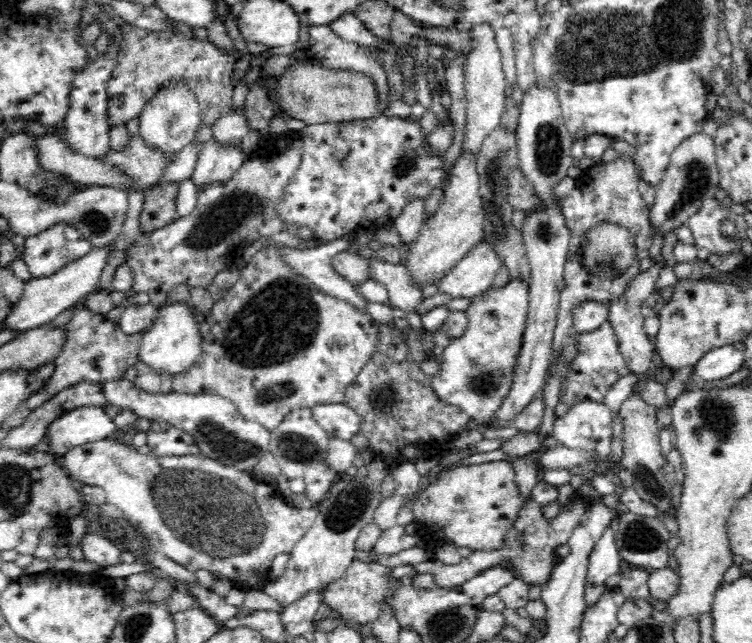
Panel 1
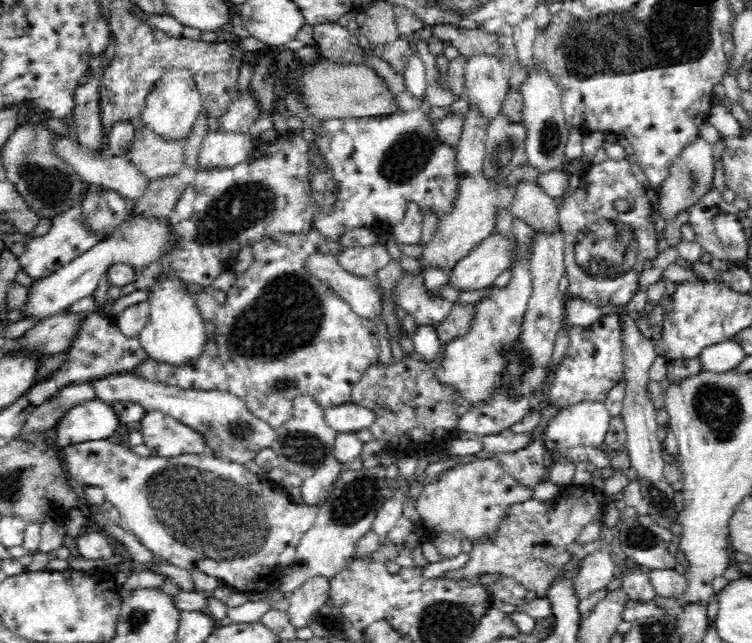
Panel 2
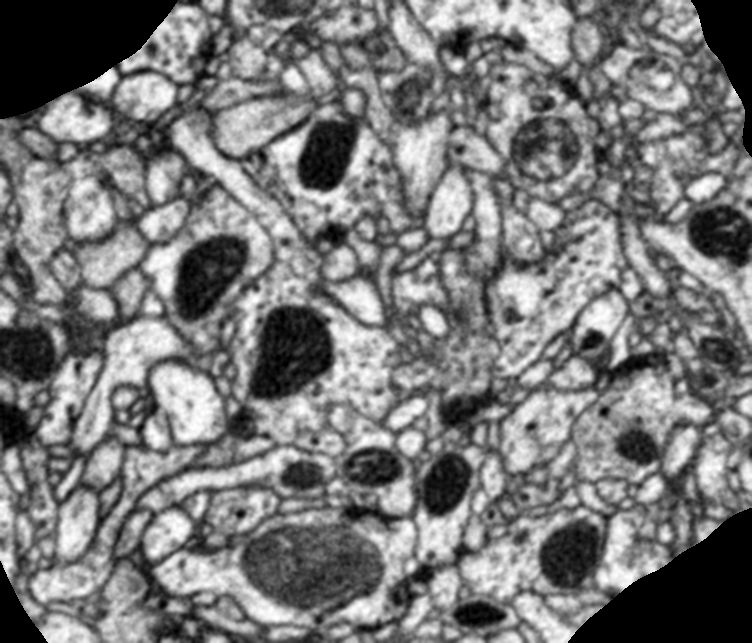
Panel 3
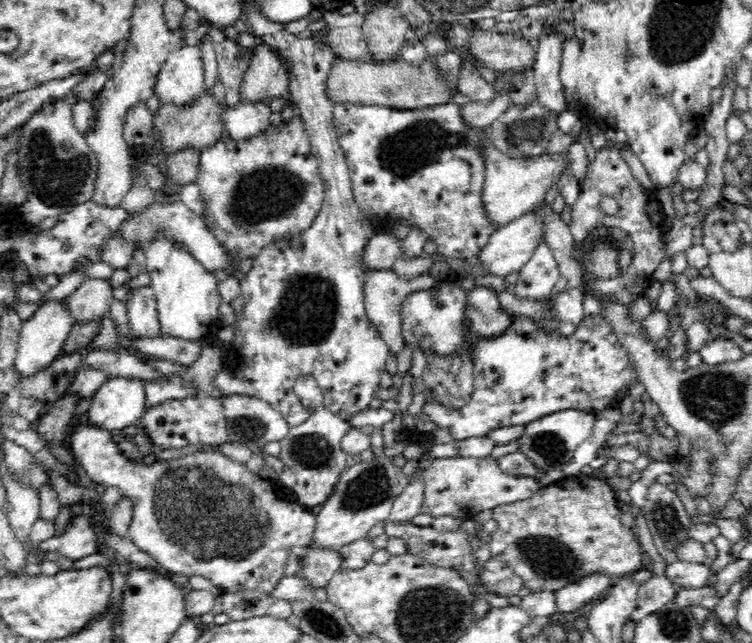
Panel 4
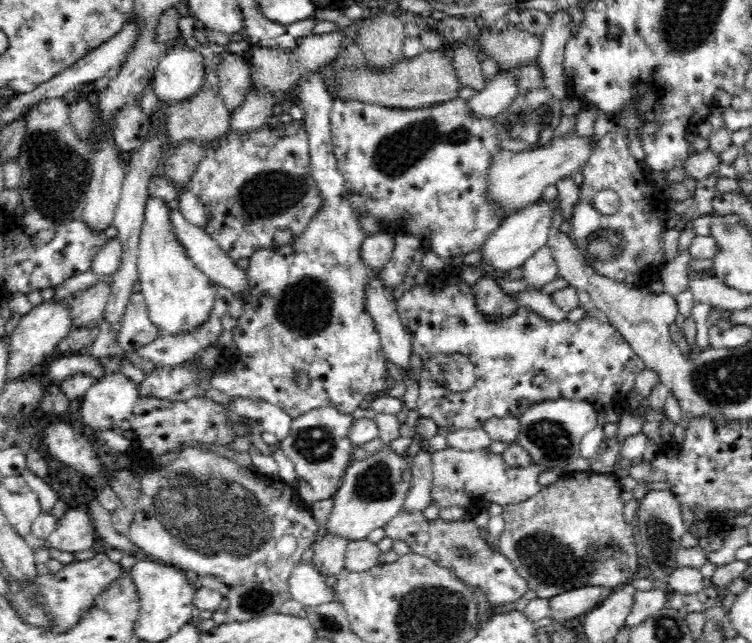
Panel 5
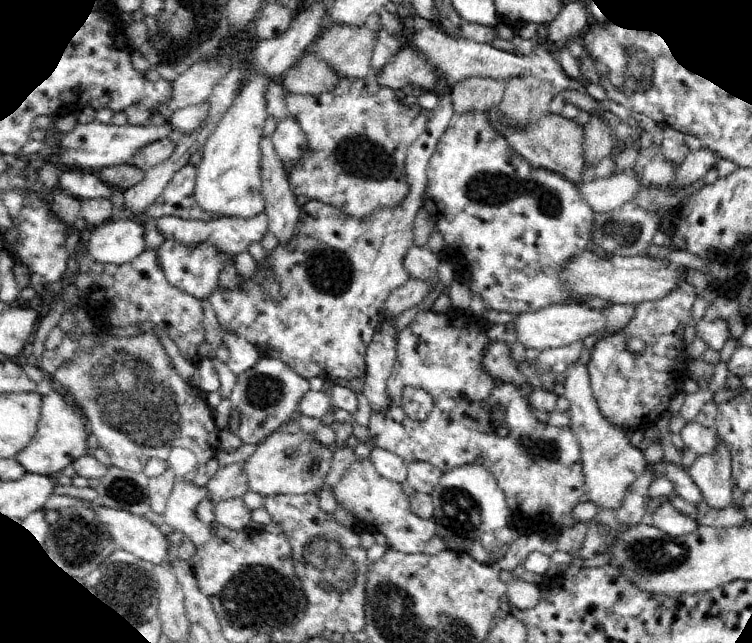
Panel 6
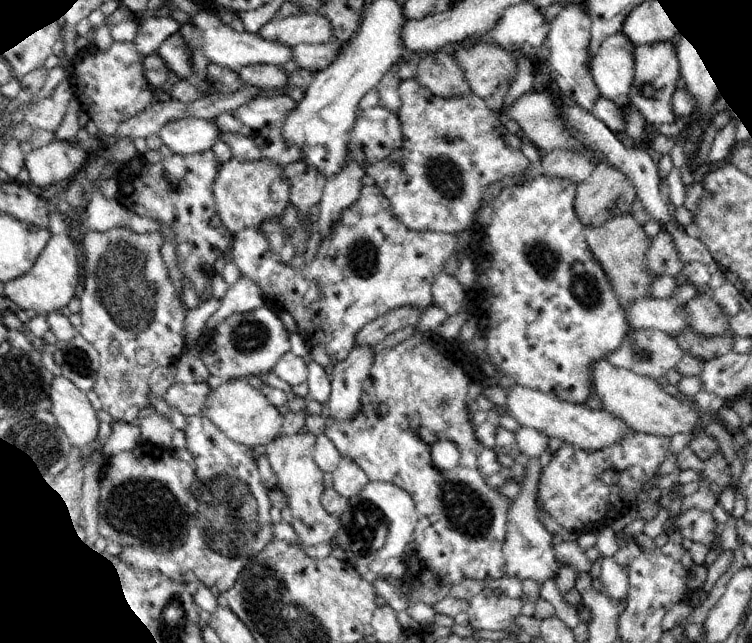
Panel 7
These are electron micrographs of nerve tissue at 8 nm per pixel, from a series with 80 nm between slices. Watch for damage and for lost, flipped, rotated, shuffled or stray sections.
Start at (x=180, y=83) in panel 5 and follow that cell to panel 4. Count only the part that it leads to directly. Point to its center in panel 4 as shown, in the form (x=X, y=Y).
(x=181, y=80)

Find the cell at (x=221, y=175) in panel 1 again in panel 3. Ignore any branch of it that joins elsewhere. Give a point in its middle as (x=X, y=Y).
(x=159, y=224)

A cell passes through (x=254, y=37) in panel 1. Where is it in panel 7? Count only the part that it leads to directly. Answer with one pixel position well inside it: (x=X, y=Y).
(x=613, y=67)

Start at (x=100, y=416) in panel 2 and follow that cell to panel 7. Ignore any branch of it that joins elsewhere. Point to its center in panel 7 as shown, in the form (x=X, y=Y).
(x=189, y=136)

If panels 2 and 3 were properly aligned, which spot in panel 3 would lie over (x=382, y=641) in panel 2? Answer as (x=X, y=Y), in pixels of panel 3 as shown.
(x=529, y=602)

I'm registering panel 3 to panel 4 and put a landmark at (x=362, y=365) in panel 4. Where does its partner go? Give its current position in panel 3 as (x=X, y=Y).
(x=378, y=362)

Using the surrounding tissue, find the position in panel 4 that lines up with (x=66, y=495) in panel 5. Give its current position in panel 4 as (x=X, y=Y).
(x=73, y=493)

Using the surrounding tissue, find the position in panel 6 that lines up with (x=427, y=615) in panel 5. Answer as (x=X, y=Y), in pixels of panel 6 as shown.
(x=262, y=597)

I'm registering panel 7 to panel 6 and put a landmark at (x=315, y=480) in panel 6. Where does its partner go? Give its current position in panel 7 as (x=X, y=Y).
(x=250, y=435)

